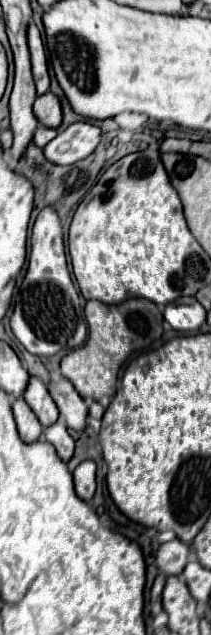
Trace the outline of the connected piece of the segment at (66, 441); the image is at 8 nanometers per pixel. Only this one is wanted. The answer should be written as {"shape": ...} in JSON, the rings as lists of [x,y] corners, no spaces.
{"shape":[[[57,421],[49,427],[45,427],[45,439],[57,449],[61,459],[65,459],[65,461],[71,459],[71,455],[75,451],[75,443],[73,443],[73,437],[69,435],[69,429],[63,421]]]}

